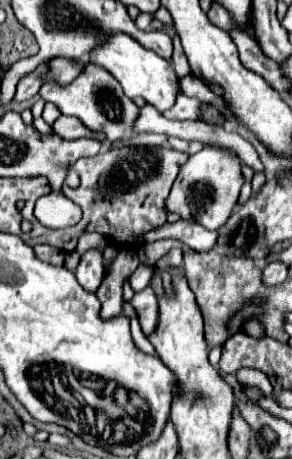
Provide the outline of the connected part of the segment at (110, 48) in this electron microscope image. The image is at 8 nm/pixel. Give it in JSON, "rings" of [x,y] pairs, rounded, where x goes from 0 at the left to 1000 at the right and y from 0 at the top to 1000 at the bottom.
{"rings":[[[435,74],[380,78],[380,87],[339,105],[325,105],[305,118],[305,126],[312,126],[312,135],[366,148],[408,174],[428,209],[442,209],[442,214],[483,209],[503,227],[531,231],[545,244],[565,244],[599,227],[606,205],[613,205],[613,170],[606,170],[599,153],[586,148],[586,135],[538,122],[531,113],[490,105],[449,78],[435,78]]]}

